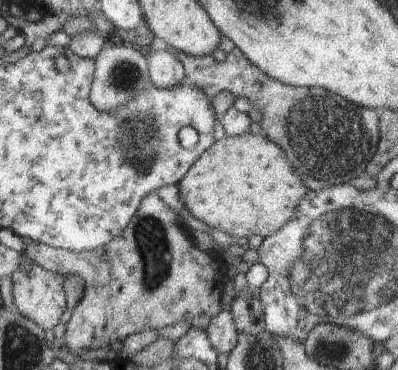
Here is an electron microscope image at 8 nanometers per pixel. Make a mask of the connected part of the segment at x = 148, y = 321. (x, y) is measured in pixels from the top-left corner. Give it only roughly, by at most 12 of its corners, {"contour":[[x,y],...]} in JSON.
{"contour":[[157,192],[109,244],[31,241],[84,280],[69,350],[214,317],[228,263]]}

